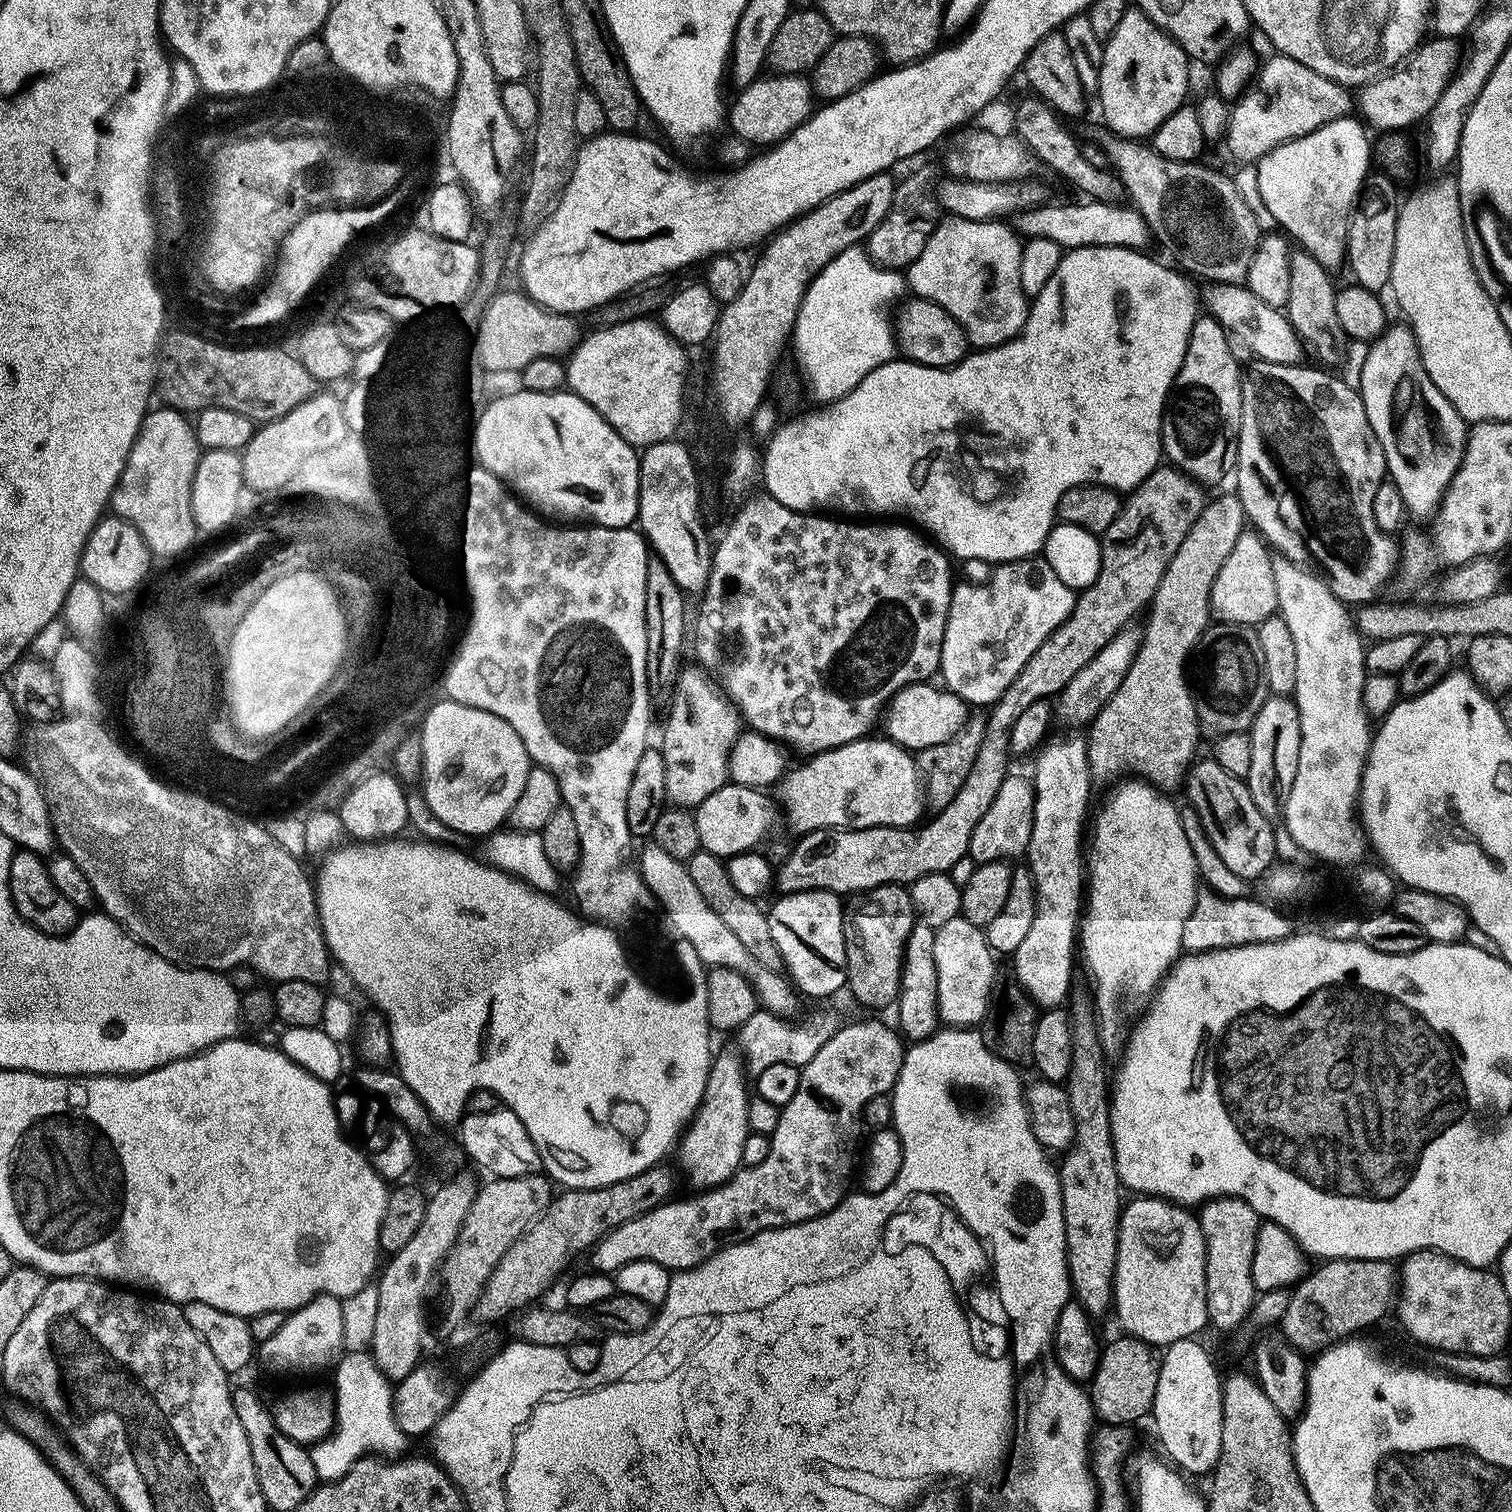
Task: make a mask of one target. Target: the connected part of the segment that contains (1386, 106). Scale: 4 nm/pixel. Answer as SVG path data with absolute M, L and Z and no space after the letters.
M1434 36L1423 41L1402 64L1359 89L1358 104L1364 107L1365 118L1381 133L1402 132L1412 124L1425 121L1459 69L1461 48L1457 37Z

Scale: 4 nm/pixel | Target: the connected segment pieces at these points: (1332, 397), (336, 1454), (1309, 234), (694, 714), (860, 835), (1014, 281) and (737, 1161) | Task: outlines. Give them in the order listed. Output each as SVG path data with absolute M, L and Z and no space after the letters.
M1257 359L1249 368L1243 369L1240 378L1240 397L1242 398L1242 414L1240 415L1240 438L1238 442L1238 454L1236 455L1236 468L1239 471L1256 471L1264 479L1264 484L1268 490L1270 498L1266 504L1268 508L1251 508L1246 512L1247 519L1254 522L1273 522L1274 530L1263 532L1263 539L1275 551L1284 558L1289 559L1292 564L1303 563L1302 557L1310 554L1321 564L1323 575L1326 577L1331 590L1335 596L1343 600L1345 605L1360 604L1363 600L1372 602L1377 599L1376 591L1391 578L1392 572L1398 568L1398 544L1391 535L1380 532L1375 524L1373 501L1374 494L1378 490L1380 483L1386 480L1386 465L1384 463L1384 451L1370 426L1370 418L1366 418L1366 406L1362 402L1359 391L1352 388L1344 380L1339 380L1336 376L1331 376L1332 372L1316 368L1304 368L1303 363L1290 365L1276 365L1268 361Z
M369 1351L343 1353L334 1368L336 1380L332 1382L334 1395L336 1398L336 1424L332 1430L331 1436L326 1440L320 1440L313 1445L310 1455L314 1466L316 1467L317 1477L324 1482L339 1482L353 1471L356 1459L359 1461L371 1448L380 1448L387 1440L405 1439L405 1434L396 1422L396 1416L393 1413L395 1404L395 1393L393 1383L388 1376L382 1374L381 1368L373 1359Z
M1313 134L1297 140L1288 140L1272 148L1255 165L1256 188L1264 208L1285 228L1289 237L1297 240L1299 247L1308 252L1327 270L1334 270L1346 260L1348 242L1348 217L1365 187L1368 162L1373 159L1373 145L1364 140L1323 140Z
M703 667L679 669L680 678L676 682L676 697L673 698L672 713L664 728L662 751L666 762L666 782L664 794L667 803L680 810L695 809L704 799L709 798L728 780L727 758L732 745L742 735L742 717L735 704L724 694L723 688Z
M1161 466L1155 468L1144 483L1135 489L1127 497L1126 503L1121 507L1117 517L1114 518L1108 529L1103 532L1100 540L1100 573L1098 578L1088 588L1083 589L1076 597L1074 610L1068 615L1068 621L1064 623L1044 642L1026 662L1022 674L1014 680L1012 685L1001 694L1000 699L991 705L988 716L988 729L983 729L980 737L980 745L976 751L974 762L970 766L970 774L966 774L966 782L958 790L956 797L942 810L935 813L936 817L925 826L921 832L912 833L912 830L903 828L816 828L812 832L803 833L800 840L788 852L785 858L774 872L774 888L780 896L789 896L799 892L822 889L824 892L845 894L844 892L856 892L866 894L871 888L877 888L883 884L903 884L911 886L918 878L930 874L951 873L954 862L968 855L970 838L982 822L982 814L990 810L996 796L1001 795L1008 776L1008 756L1010 757L1010 733L1014 730L1014 724L1029 706L1034 706L1036 700L1045 700L1055 697L1063 692L1065 686L1102 650L1104 646L1116 636L1121 635L1124 627L1153 603L1156 591L1160 589L1162 578L1170 566L1171 560L1177 554L1187 532L1194 526L1200 512L1206 505L1204 498L1205 489L1196 481L1184 475L1178 468Z
M953 215L951 218L946 218L935 225L932 233L929 234L928 241L922 249L922 254L919 254L917 260L909 265L906 269L906 284L909 289L912 288L917 297L922 300L929 300L938 306L942 306L942 310L946 310L946 314L950 314L950 318L954 318L962 326L962 330L968 335L969 345L973 349L983 350L985 348L996 348L999 344L1004 344L1007 340L1013 340L1018 336L1024 323L1028 317L1028 310L1030 307L1029 297L1025 296L1022 290L1022 270L1020 269L1020 249L1022 247L1021 239L1014 235L1011 231L1007 232L1003 228L1003 223L989 222L987 220L964 220L962 217Z
M739 1051L719 1053L708 1073L708 1091L700 1111L692 1117L678 1140L680 1164L696 1190L711 1190L726 1184L744 1164L742 1146L750 1134L748 1102L750 1084L744 1081L746 1065Z

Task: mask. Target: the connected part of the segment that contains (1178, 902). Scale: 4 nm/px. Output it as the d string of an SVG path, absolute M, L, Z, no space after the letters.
M1130 778L1119 781L1115 788L1104 800L1095 820L1092 836L1090 838L1090 848L1086 850L1086 905L1084 915L1081 917L1081 925L1078 929L1078 944L1080 954L1086 962L1088 972L1092 978L1093 1007L1096 1010L1096 1019L1099 1026L1099 1040L1103 1044L1105 1053L1119 1053L1127 1043L1130 1035L1131 1022L1128 1018L1128 1004L1140 1000L1148 994L1153 995L1161 982L1171 971L1172 965L1179 960L1184 950L1184 932L1186 918L1189 917L1190 911L1194 908L1194 902L1200 893L1200 877L1198 873L1197 860L1193 851L1192 838L1186 834L1182 824L1180 814L1175 804L1167 797L1161 789L1150 784L1142 778Z

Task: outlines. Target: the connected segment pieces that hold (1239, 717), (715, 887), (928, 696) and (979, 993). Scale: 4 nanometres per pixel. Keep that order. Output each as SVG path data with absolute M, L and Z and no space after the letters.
M1223 622L1205 628L1190 664L1190 687L1196 700L1196 713L1207 731L1209 728L1212 734L1221 736L1248 732L1270 695L1259 631L1250 624Z
M701 850L692 855L691 859L686 862L686 867L690 878L694 878L694 886L698 886L702 898L706 898L710 910L714 910L714 914L718 914L718 918L726 922L726 927L742 941L742 946L746 946L746 950L750 950L750 954L754 954L754 958L758 958L762 966L783 969L784 959L780 956L778 946L774 944L774 937L770 935L767 911L763 907L760 909L756 905L759 903L753 897L743 896L738 894L738 890L734 890L734 882L730 882L730 874L725 861L712 853Z
M929 682L912 684L904 687L889 700L882 718L882 726L884 724L885 735L889 739L900 747L917 752L930 746L945 744L959 736L968 724L966 711L968 705L953 692L938 690Z
M957 918L946 922L946 926L936 929L934 942L934 962L938 970L938 1002L940 1014L952 1026L976 1026L976 1023L988 1012L988 1003L992 1000L992 983L996 980L996 964L994 953L988 947L987 935L979 927Z

